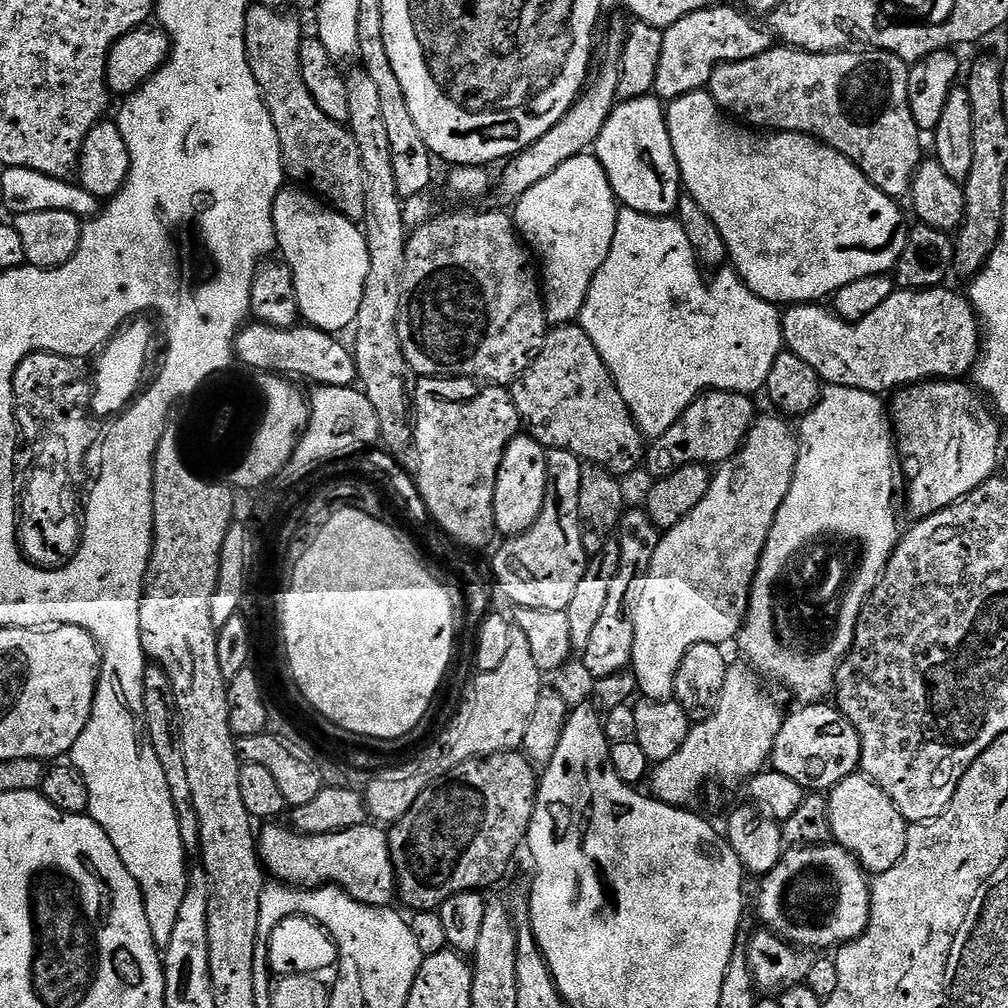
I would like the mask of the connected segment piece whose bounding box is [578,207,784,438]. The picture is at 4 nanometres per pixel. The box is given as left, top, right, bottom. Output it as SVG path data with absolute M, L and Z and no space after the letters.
M621 207L617 211L616 225L614 226L614 242L610 246L610 254L606 254L606 262L602 262L602 270L598 270L598 274L594 274L594 282L586 294L586 302L580 311L578 323L580 327L586 330L590 342L594 342L594 346L603 351L606 366L618 386L618 394L622 394L622 402L626 402L626 406L630 410L638 430L646 438L651 437L653 434L670 430L670 426L674 426L674 422L678 422L680 415L701 394L709 390L714 392L756 394L759 388L761 391L767 385L770 378L770 370L784 348L784 335L780 329L781 313L778 311L777 305L758 298L756 294L750 291L740 280L740 277L736 275L735 271L724 271L717 271L713 275L717 276L713 278L712 285L708 288L707 282L704 281L703 274L705 275L705 273L702 271L701 265L694 254L694 246L690 246L690 238L686 238L686 230L682 230L680 221L671 215L651 216L650 214L639 213L637 210L626 207Z

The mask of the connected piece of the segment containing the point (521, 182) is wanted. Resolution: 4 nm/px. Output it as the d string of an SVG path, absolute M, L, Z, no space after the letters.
M616 20L608 28L608 45L604 48L604 61L600 64L600 73L593 75L589 79L584 91L579 99L573 104L572 109L567 112L562 119L538 142L534 142L530 147L523 148L517 156L511 157L503 165L504 173L500 176L500 200L504 206L515 205L516 201L530 190L530 186L538 186L542 178L550 178L562 162L570 162L570 158L583 156L595 145L597 138L602 134L603 127L606 126L612 111L618 105L616 95L618 94L618 78L620 77L620 59L624 43L628 37L629 25Z

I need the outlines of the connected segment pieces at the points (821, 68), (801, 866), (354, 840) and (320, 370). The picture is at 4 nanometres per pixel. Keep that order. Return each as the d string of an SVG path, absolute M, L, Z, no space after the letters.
M773 46L768 51L758 54L755 60L739 60L733 64L723 64L714 70L706 91L712 95L714 102L727 115L739 118L745 125L756 130L775 130L777 132L805 132L807 136L814 136L822 143L828 144L834 150L838 150L846 158L850 158L866 174L866 178L882 194L886 194L891 200L904 202L911 197L912 179L916 168L922 162L920 156L920 139L922 133L920 127L914 122L914 114L910 114L910 94L908 93L908 70L910 65L902 58L898 58L893 52L881 52L879 50L845 50L843 52L803 52L801 48L789 48L787 46Z
M829 842L819 846L796 846L785 851L784 856L774 866L774 870L759 881L760 897L756 900L756 910L767 931L780 937L786 944L800 950L812 948L839 949L849 944L868 929L870 914L870 880L863 868L845 848Z
M365 822L334 834L304 836L291 827L279 828L278 825L269 823L258 832L260 863L273 881L297 890L335 885L369 908L387 908L393 903L391 900L397 899L396 871L392 865L388 833L383 827Z
M252 322L237 333L234 354L241 365L256 370L282 376L302 376L318 386L351 387L357 381L356 362L351 349L338 340L335 335L309 324L298 324L294 328L274 328L268 324Z

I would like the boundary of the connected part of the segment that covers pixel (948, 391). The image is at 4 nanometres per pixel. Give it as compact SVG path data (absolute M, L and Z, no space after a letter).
M926 380L911 387L899 389L890 400L890 419L894 425L894 439L898 445L898 456L902 461L902 476L908 479L908 512L912 518L932 516L951 504L957 504L965 496L969 496L974 489L981 488L987 480L997 475L996 467L1000 464L1000 424L997 413L990 407L989 401L971 383L959 380Z

